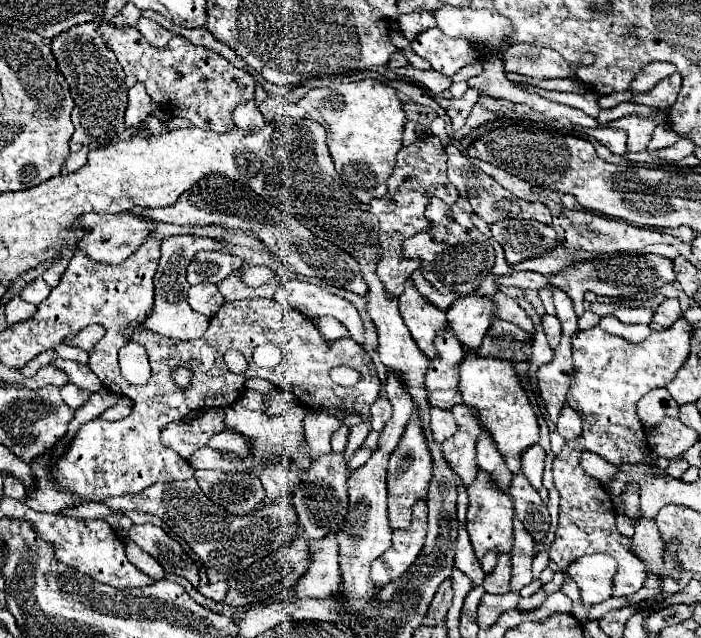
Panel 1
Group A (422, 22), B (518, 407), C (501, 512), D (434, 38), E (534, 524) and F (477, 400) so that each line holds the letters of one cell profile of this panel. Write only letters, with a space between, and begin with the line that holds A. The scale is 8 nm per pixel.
A
B F
C
D
E

